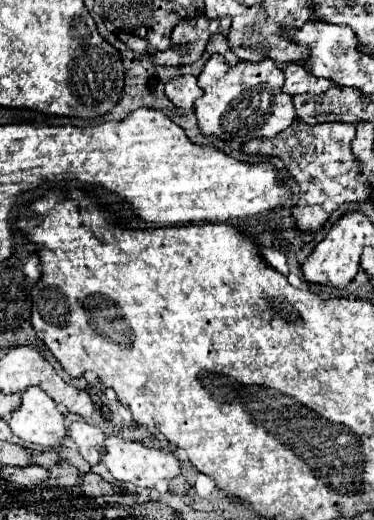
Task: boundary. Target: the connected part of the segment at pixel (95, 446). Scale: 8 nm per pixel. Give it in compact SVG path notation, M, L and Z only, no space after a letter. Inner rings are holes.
M78 419L78 421L72 421L70 423L70 429L68 429L72 441L78 445L82 457L88 461L88 463L98 463L100 459L100 449L102 449L102 443L104 443L104 433L100 427L84 421L84 419Z

